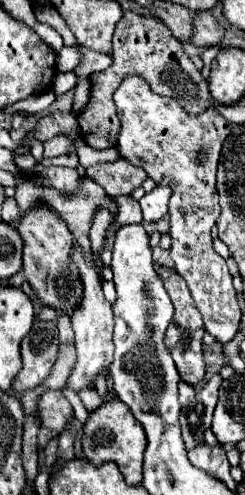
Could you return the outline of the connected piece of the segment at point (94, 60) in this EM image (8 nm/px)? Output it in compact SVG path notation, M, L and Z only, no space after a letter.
M80 47L82 55L84 55L84 63L74 71L78 77L88 77L92 75L94 71L104 71L110 63L112 63L112 57L110 55L104 55L104 53L96 53L96 51L88 51L84 47Z

